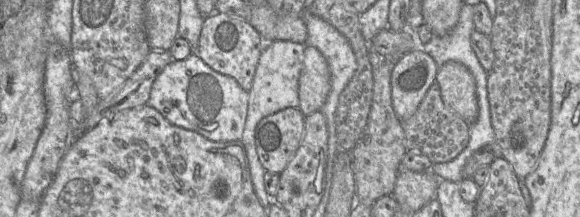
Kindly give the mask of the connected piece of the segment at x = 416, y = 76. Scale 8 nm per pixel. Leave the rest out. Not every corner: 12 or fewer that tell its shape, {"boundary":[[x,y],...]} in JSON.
{"boundary":[[413,49],[391,73],[391,100],[404,121],[435,82],[438,65]]}

